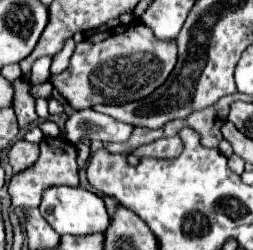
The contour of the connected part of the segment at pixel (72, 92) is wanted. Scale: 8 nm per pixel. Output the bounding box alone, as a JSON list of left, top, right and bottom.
[49,22,175,110]

